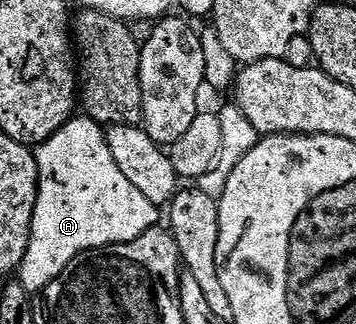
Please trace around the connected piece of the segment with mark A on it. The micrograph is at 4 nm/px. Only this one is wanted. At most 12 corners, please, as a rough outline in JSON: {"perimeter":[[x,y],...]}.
{"perimeter":[[69,118],[35,147],[18,280],[39,295],[79,254],[161,221],[105,127]]}

